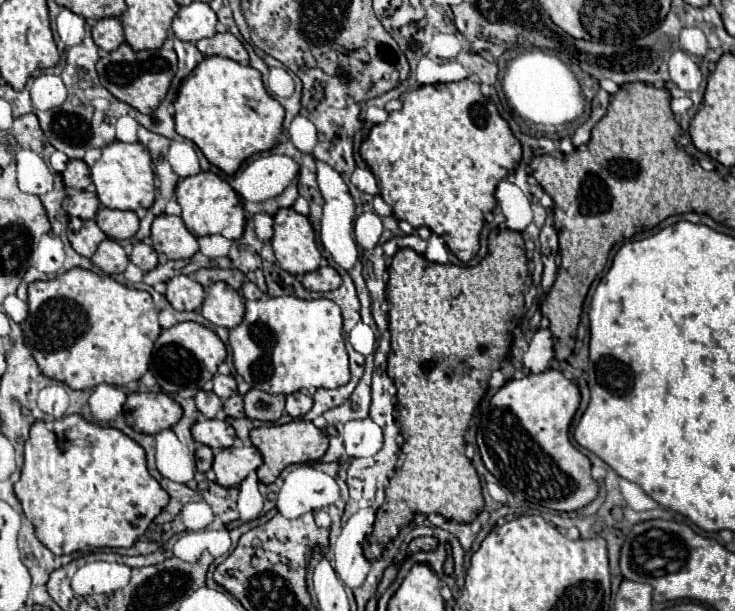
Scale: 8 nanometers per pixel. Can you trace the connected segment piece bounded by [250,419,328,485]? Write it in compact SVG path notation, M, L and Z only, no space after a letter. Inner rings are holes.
M294 419L284 425L270 425L270 427L258 427L250 431L252 445L262 453L262 467L258 469L258 479L262 483L274 483L282 469L286 469L292 463L304 463L310 459L320 459L328 449L328 437L324 431L316 429L312 421Z

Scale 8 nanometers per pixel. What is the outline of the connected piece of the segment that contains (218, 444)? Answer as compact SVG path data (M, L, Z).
M200 419L192 425L192 437L202 443L208 445L212 449L224 449L230 447L236 433L234 427L226 421L220 419Z

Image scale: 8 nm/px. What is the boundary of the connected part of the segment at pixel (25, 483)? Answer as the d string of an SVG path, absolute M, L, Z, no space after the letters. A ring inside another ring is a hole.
M66 415L50 423L36 421L30 427L22 475L14 483L14 491L22 503L26 519L36 529L36 537L54 555L66 555L88 547L132 547L170 501L168 493L148 473L144 449L136 441L114 427L90 423L80 415Z

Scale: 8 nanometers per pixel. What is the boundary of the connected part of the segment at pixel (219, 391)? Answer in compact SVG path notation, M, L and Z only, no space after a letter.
M216 373L214 379L212 379L212 383L214 383L214 393L216 393L222 401L226 401L228 397L232 397L232 395L238 393L238 389L236 389L236 379L234 379L232 375L220 375L220 373Z

